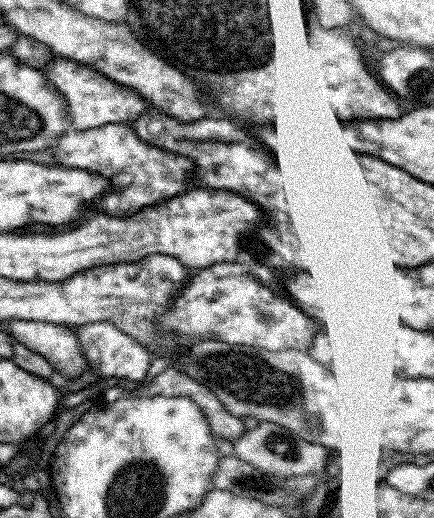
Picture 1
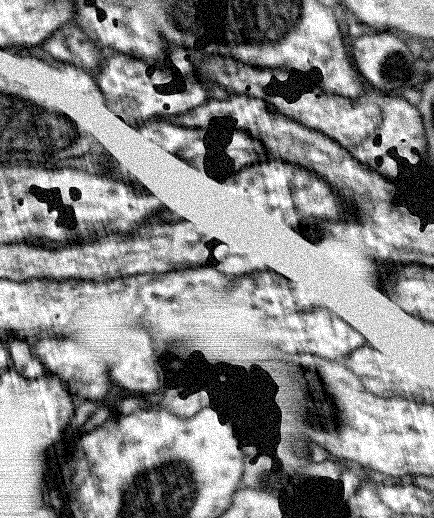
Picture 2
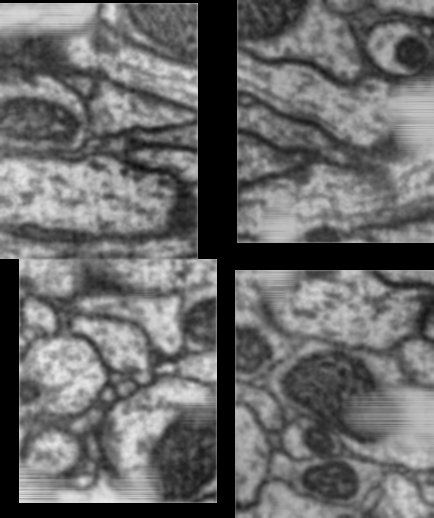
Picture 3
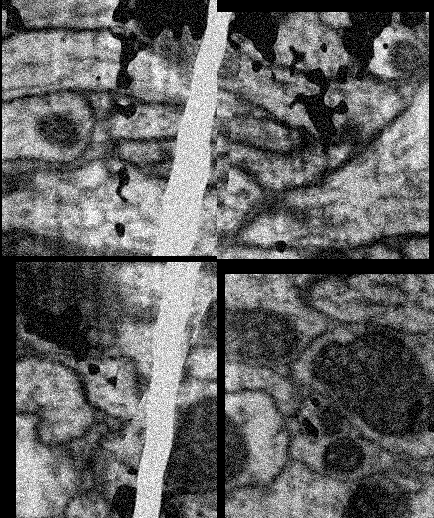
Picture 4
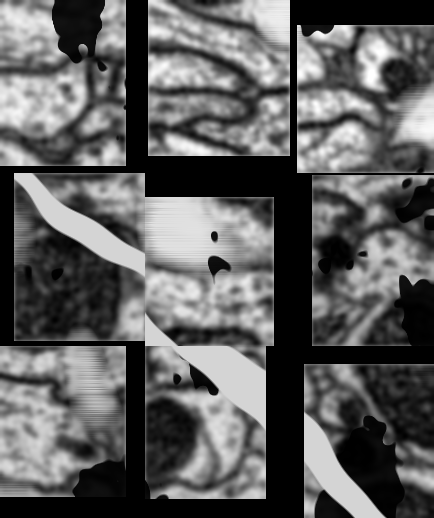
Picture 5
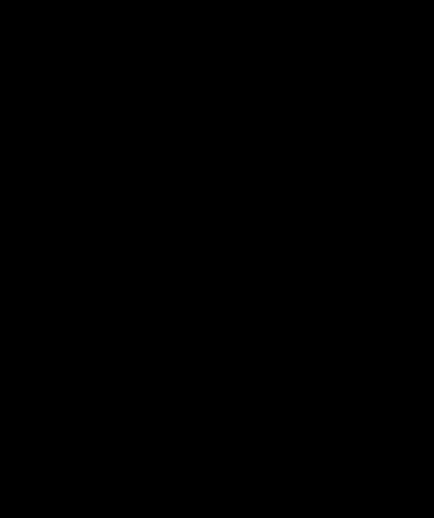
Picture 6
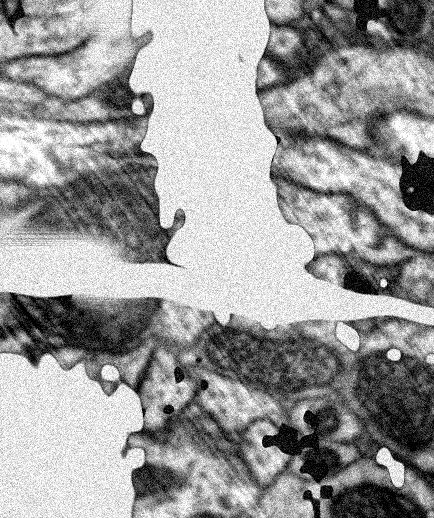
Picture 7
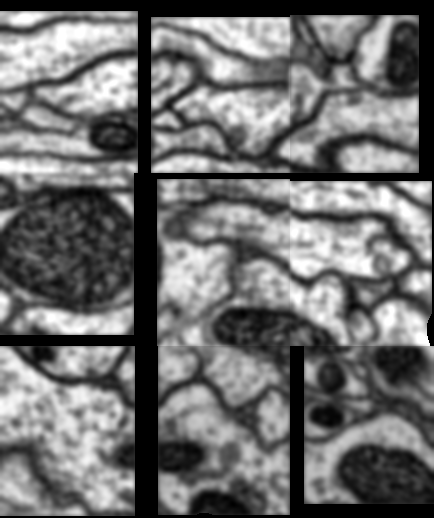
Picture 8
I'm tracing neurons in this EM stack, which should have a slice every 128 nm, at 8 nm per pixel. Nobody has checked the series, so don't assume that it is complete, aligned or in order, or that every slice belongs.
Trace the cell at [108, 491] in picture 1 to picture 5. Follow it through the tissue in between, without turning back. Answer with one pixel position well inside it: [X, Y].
[202, 437]

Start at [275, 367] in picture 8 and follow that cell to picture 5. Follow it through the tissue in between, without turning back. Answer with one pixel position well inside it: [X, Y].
[170, 365]

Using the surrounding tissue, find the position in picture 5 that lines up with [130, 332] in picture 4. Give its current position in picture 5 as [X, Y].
[119, 325]

